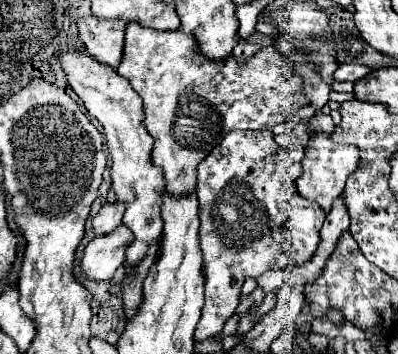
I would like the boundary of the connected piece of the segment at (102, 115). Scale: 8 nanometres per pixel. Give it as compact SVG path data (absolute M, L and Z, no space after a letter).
M66 52L60 54L62 68L66 72L68 84L72 90L80 96L86 110L102 124L106 146L112 156L110 176L112 176L112 190L116 192L116 200L122 200L126 204L126 212L122 218L122 224L128 226L134 234L134 242L126 248L126 262L124 272L126 276L134 272L138 262L142 262L142 256L146 256L146 250L152 242L156 242L162 234L162 218L160 218L160 192L164 190L166 182L162 176L162 168L152 164L150 152L152 152L152 138L142 126L142 100L140 96L130 88L126 80L118 76L116 70L112 70L106 64L96 62L86 52Z

